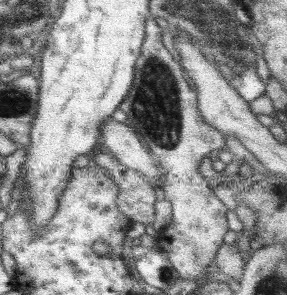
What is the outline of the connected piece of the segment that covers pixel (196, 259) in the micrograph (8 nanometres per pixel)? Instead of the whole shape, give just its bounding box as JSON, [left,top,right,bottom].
[118,17,228,279]

